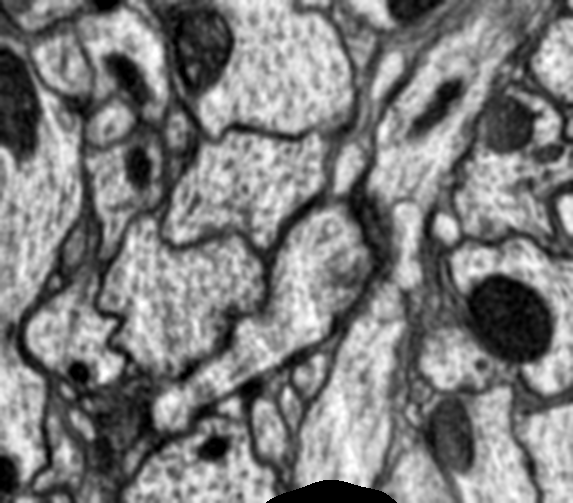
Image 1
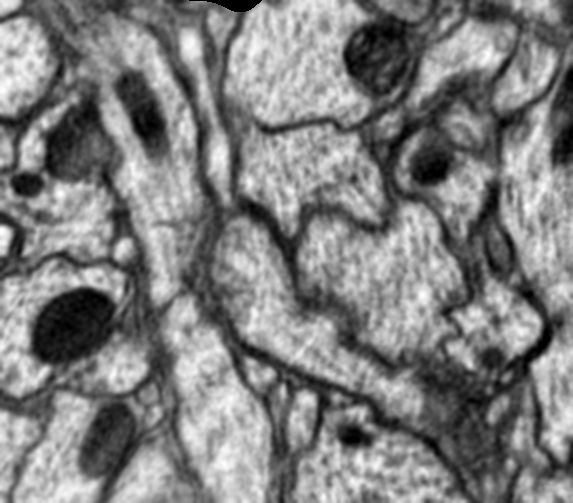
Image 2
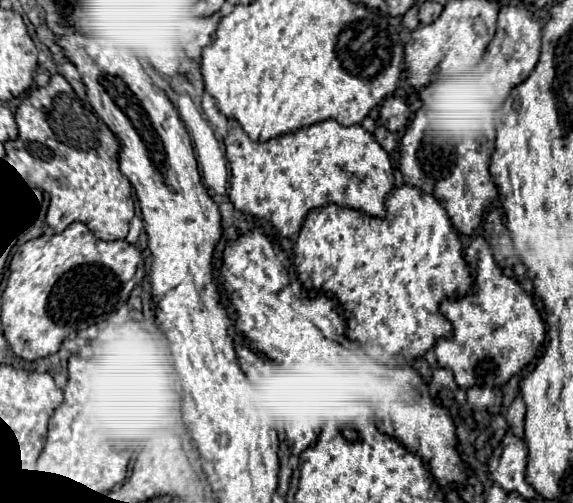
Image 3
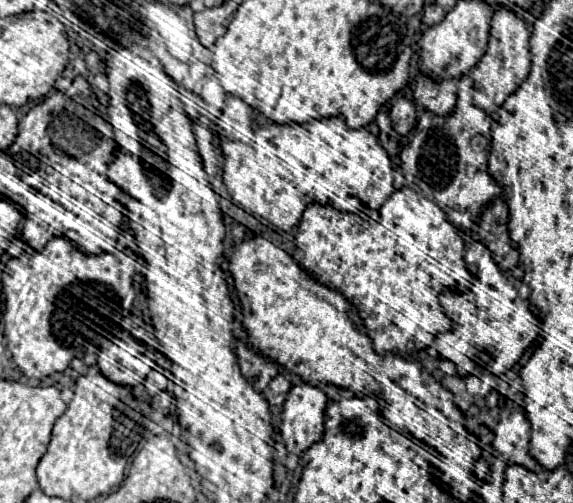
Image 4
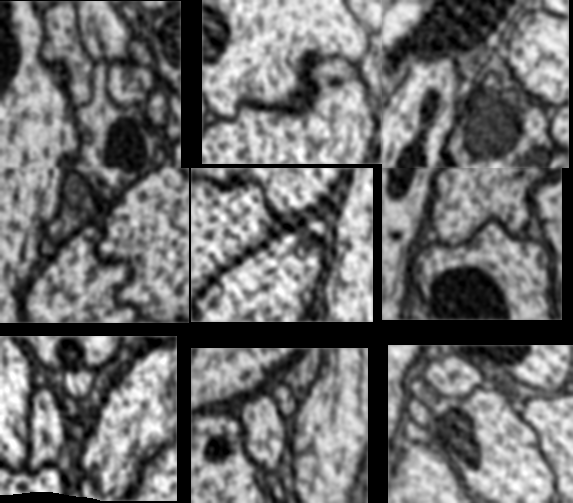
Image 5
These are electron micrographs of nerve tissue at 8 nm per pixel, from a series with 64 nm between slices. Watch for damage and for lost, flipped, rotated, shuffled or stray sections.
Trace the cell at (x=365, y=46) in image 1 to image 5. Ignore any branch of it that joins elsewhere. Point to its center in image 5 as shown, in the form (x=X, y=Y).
(x=368, y=10)

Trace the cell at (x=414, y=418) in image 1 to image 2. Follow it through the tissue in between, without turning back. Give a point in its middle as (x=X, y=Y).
(x=154, y=415)

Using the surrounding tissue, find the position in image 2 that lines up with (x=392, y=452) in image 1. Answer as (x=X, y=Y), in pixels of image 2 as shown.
(x=176, y=452)

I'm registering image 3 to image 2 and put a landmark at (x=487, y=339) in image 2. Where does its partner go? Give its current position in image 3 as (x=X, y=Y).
(x=482, y=350)

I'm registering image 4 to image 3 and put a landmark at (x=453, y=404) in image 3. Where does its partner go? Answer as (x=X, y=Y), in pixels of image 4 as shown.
(x=455, y=394)

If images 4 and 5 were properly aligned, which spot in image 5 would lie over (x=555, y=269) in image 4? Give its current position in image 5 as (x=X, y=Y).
(x=10, y=250)

